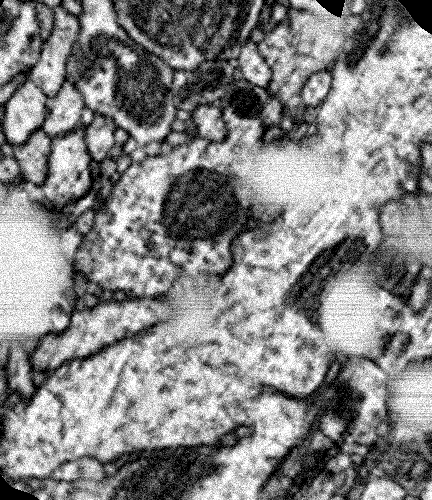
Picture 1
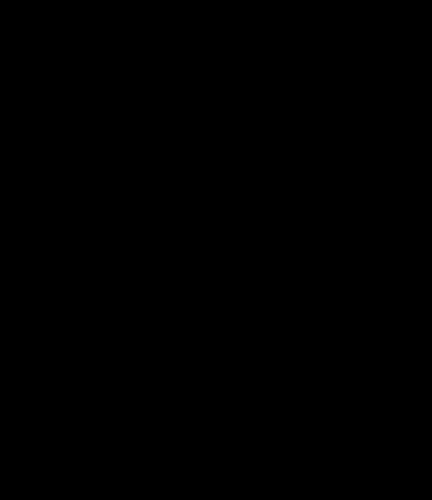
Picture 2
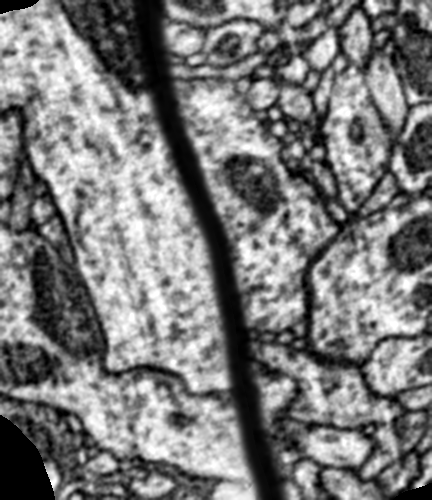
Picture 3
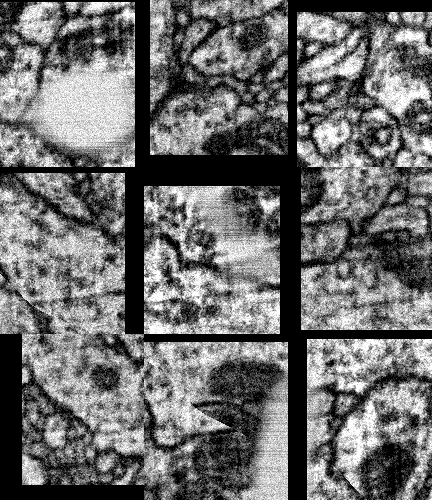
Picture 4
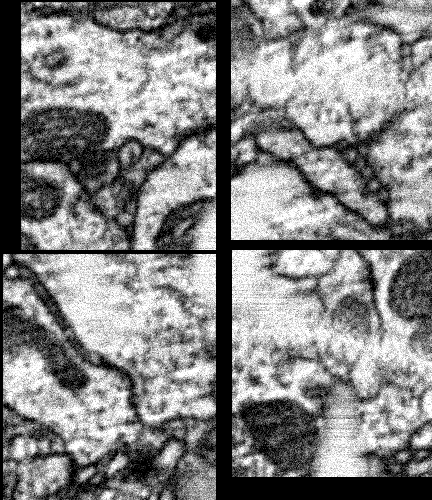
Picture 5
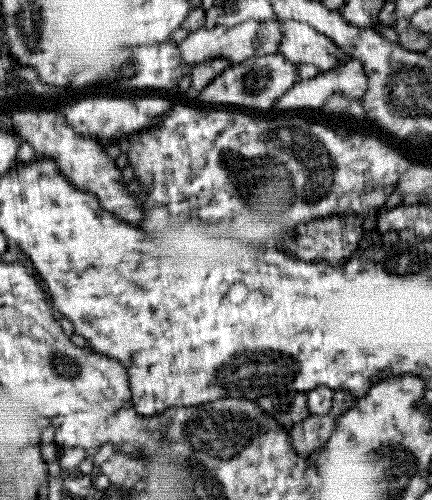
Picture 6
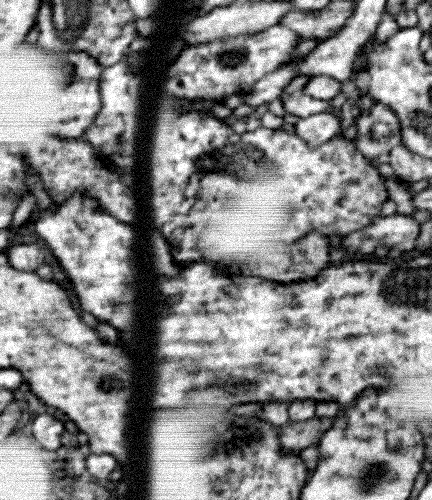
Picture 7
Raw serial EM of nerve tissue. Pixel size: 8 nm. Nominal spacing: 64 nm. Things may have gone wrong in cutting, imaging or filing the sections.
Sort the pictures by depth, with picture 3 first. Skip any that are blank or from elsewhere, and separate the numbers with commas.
3, 7, 4, 6, 5, 1

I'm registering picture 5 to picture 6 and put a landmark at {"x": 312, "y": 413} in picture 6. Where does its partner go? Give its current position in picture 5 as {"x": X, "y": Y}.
{"x": 124, "y": 172}

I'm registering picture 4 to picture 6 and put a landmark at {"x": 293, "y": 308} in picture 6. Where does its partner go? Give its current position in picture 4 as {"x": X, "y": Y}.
{"x": 266, "y": 328}

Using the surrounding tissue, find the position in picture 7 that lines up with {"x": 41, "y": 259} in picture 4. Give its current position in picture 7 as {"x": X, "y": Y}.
{"x": 112, "y": 268}

